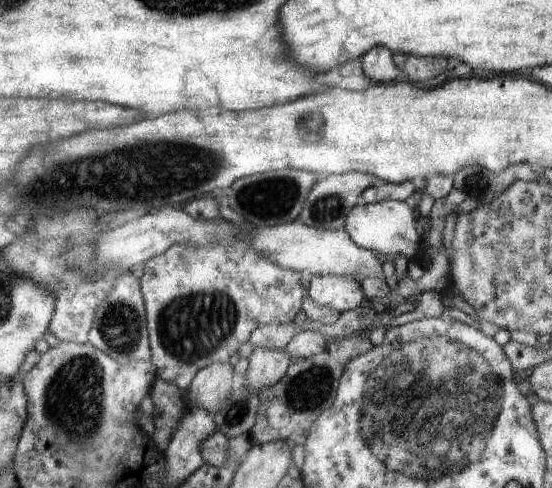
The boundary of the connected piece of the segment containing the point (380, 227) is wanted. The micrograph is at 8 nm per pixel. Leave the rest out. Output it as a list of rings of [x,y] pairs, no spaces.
[[[387,200],[371,205],[358,203],[347,214],[343,229],[355,245],[374,251],[380,258],[405,255],[408,259],[413,259],[420,243],[420,237],[415,230],[416,222],[413,210],[407,203]]]

